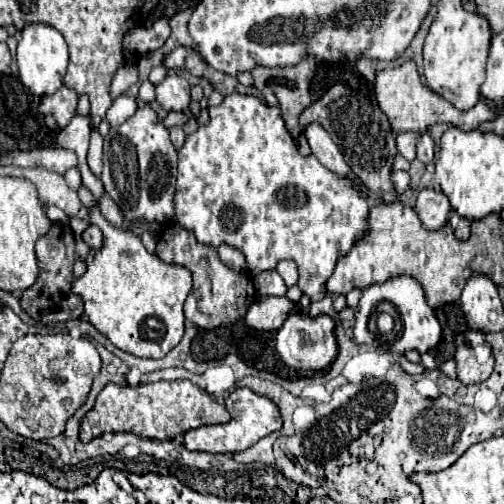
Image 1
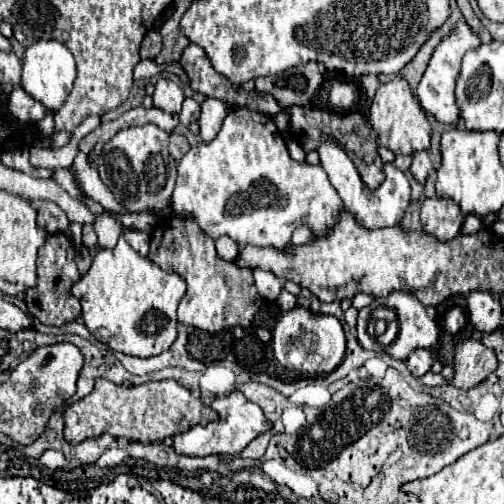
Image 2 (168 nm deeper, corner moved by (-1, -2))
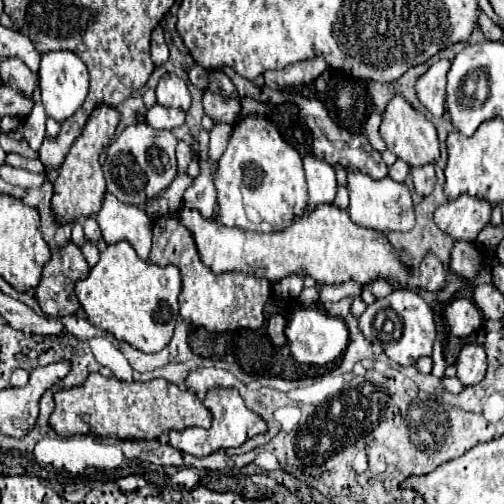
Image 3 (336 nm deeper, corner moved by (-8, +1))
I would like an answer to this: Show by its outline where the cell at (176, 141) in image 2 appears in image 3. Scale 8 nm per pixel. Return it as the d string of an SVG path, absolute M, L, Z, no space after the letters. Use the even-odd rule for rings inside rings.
M178 142L176 158L178 158L178 174L184 174L184 172L188 170L190 160L194 158L194 156L192 156L192 148L190 148L190 144L186 144L186 142Z

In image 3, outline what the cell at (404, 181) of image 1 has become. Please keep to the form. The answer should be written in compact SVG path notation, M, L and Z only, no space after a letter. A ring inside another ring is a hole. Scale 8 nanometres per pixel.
M348 172L348 190L350 190L348 214L352 222L378 232L410 230L414 226L414 204L404 182L394 182L390 178L372 180L362 172Z

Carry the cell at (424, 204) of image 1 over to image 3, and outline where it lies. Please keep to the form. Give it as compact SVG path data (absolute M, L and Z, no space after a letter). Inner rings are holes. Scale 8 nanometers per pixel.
M462 194L460 198L442 204L436 210L434 220L438 228L452 238L474 242L480 230L490 224L490 214L492 204L486 198L472 198Z

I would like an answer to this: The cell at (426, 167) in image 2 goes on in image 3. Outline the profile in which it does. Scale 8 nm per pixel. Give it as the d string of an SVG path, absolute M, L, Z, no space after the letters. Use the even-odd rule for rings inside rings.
M426 164L426 166L420 166L420 168L412 168L410 174L412 174L412 180L414 180L414 190L420 196L428 196L432 192L434 184L436 184L434 166L432 164Z

